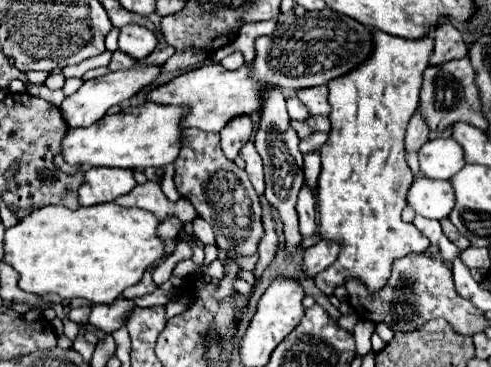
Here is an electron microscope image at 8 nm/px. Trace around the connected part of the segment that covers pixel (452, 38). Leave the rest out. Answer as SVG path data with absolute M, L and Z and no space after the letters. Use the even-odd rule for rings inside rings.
M443 20L433 32L431 38L435 42L435 50L431 54L429 64L445 64L447 60L455 58L465 58L467 56L467 46L459 34L459 30Z

